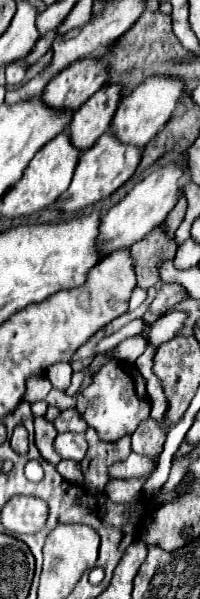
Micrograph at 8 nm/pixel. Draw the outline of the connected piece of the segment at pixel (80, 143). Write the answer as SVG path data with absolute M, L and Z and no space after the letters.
M110 83L96 91L82 107L76 109L74 119L70 123L70 137L80 151L90 149L96 143L96 139L106 133L120 99L122 87Z

